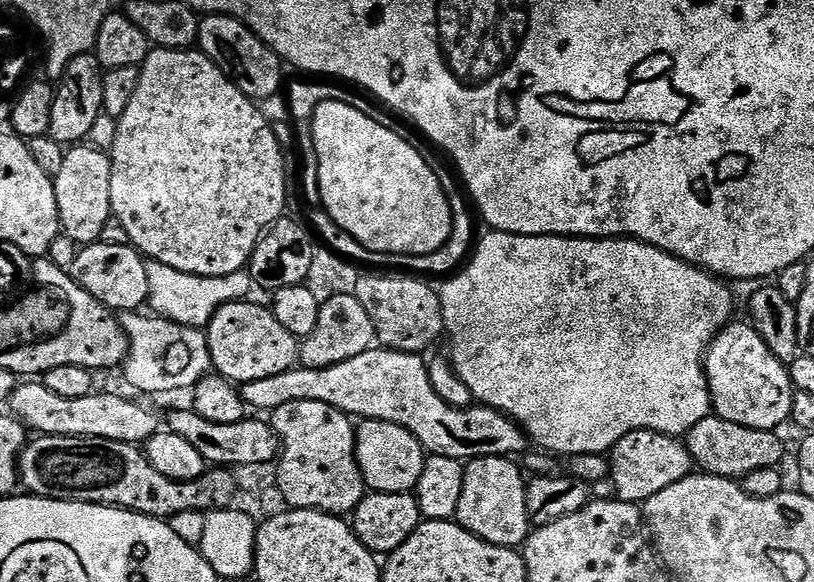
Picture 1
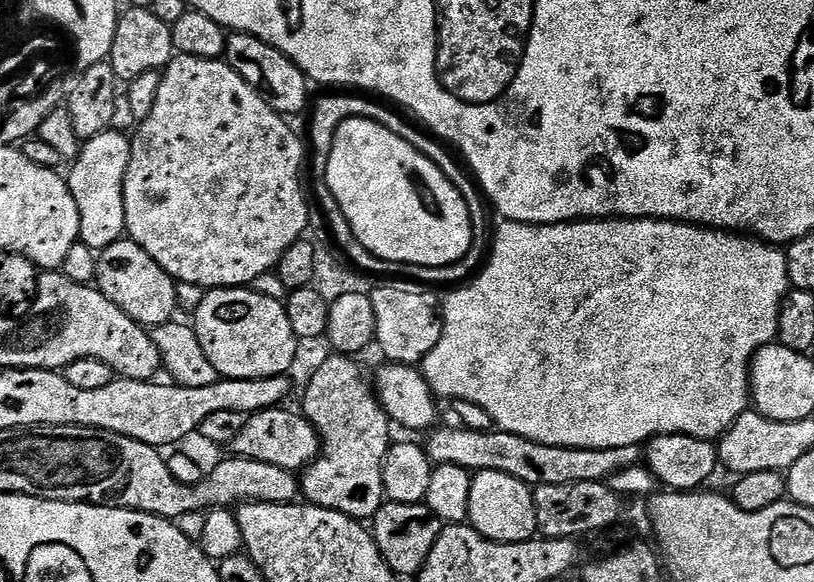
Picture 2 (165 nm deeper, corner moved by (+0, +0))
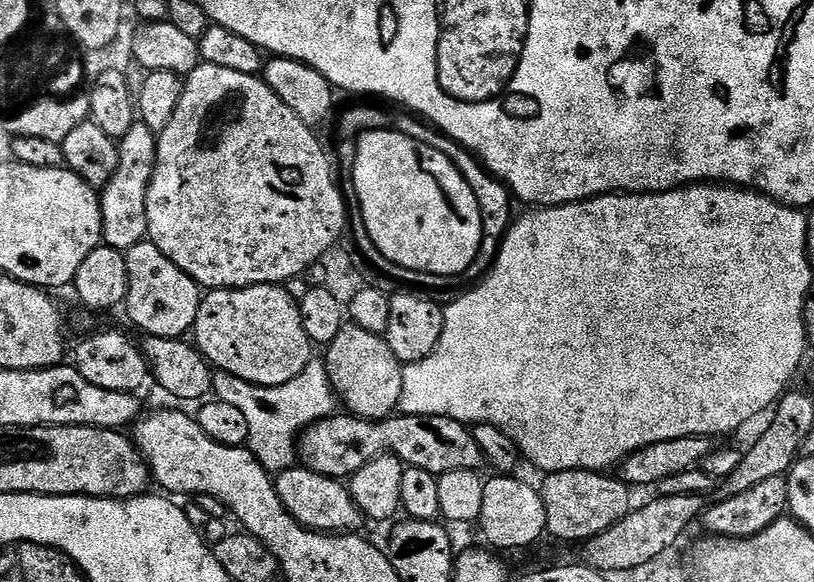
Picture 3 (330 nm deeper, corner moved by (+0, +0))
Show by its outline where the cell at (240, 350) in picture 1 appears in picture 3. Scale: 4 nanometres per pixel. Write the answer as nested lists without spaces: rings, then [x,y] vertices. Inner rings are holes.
[[[259,284],[249,288],[217,288],[209,291],[200,301],[198,318],[194,329],[195,347],[213,369],[229,372],[251,384],[282,386],[290,378],[298,378],[302,370],[314,358],[314,345],[302,327],[300,305],[279,284]]]

